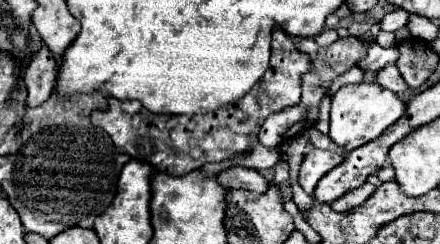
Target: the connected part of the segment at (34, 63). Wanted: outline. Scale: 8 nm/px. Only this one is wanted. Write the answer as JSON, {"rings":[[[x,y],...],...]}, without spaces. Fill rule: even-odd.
{"rings":[[[41,46],[29,60],[27,72],[25,72],[25,84],[27,84],[27,106],[39,106],[45,102],[53,88],[55,88],[55,78],[57,78],[57,62],[51,50],[47,46]]]}

